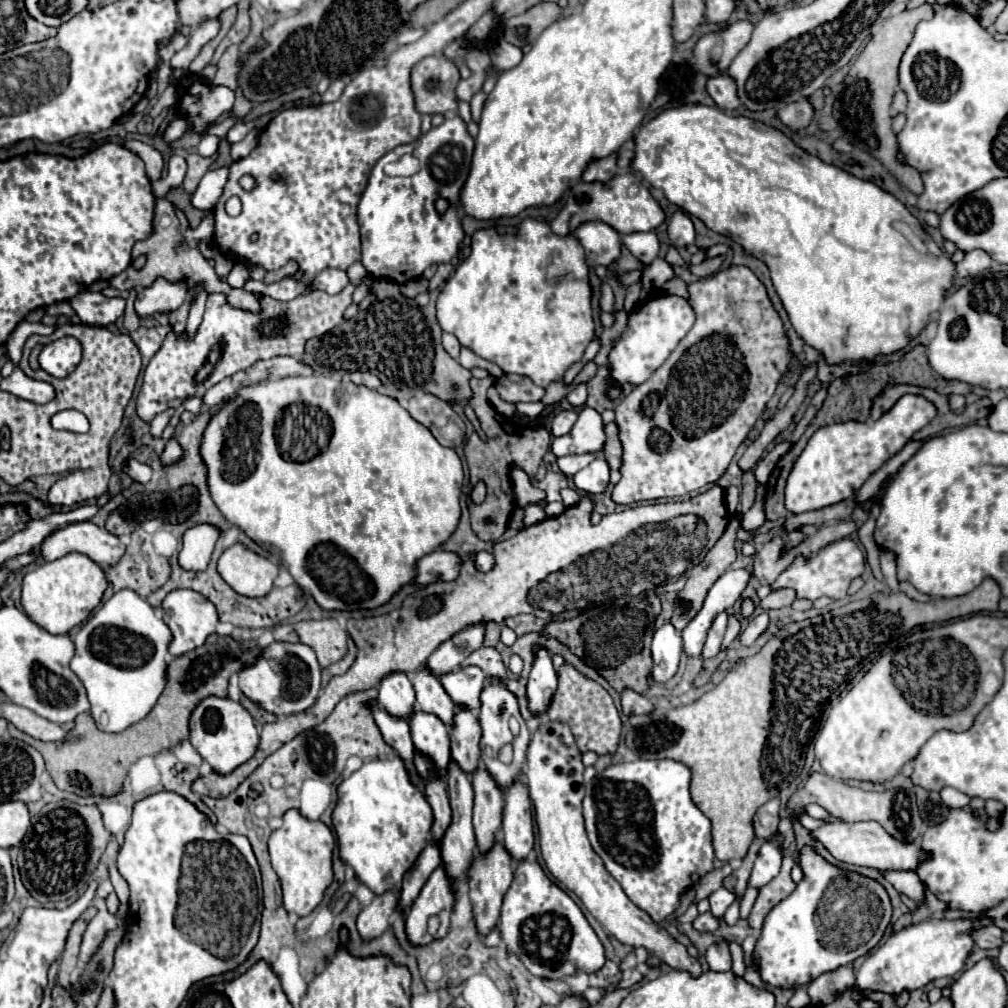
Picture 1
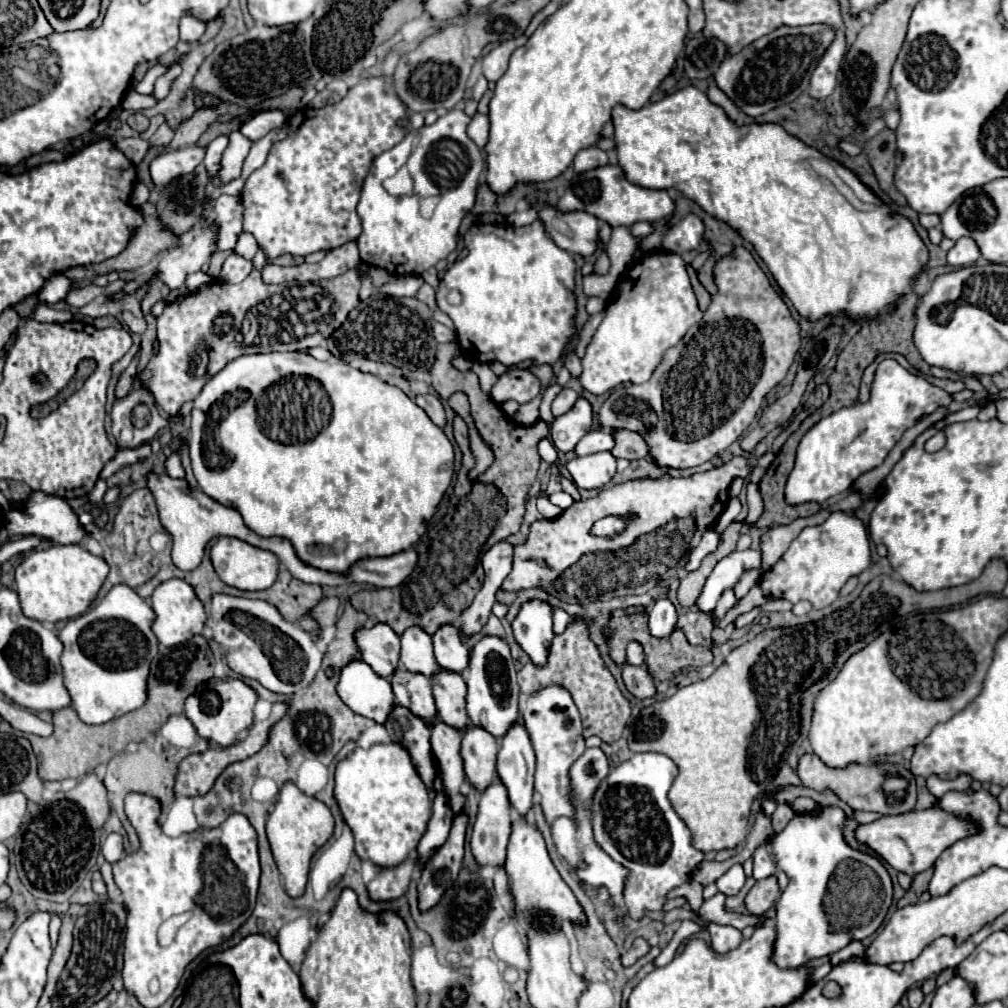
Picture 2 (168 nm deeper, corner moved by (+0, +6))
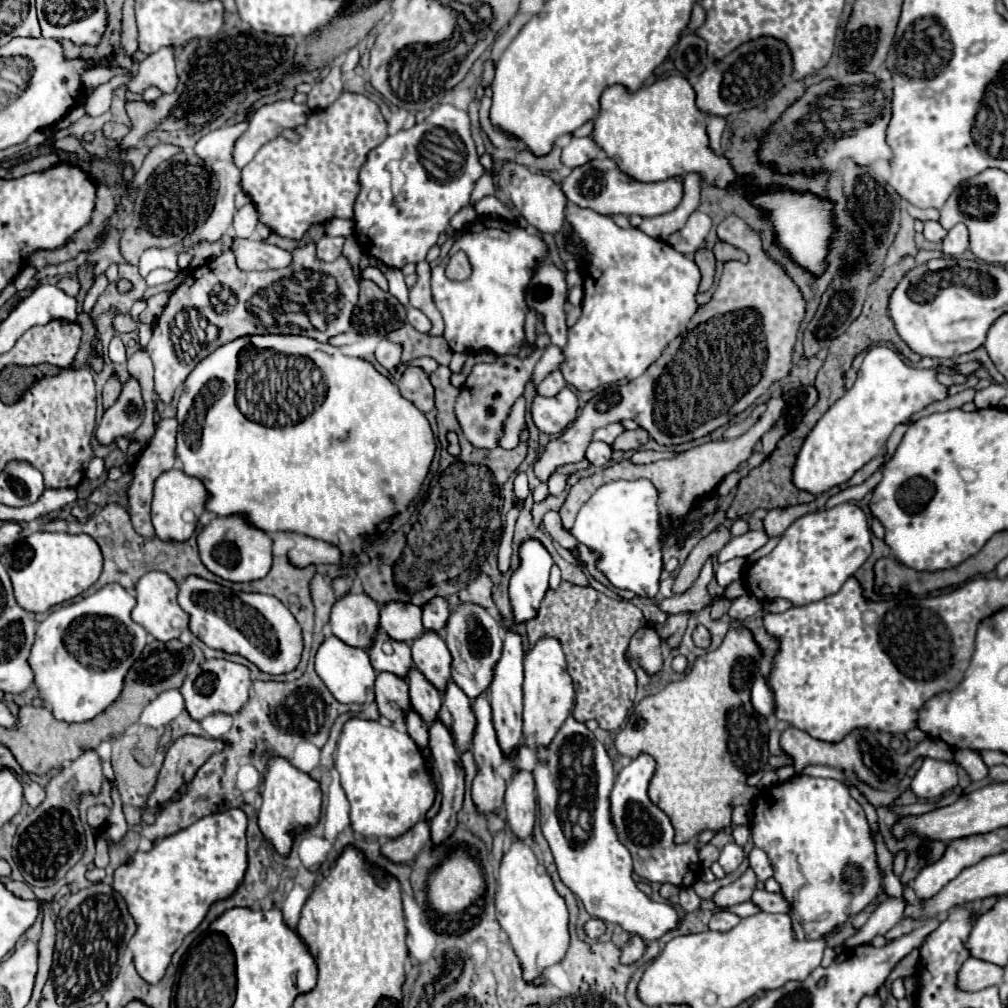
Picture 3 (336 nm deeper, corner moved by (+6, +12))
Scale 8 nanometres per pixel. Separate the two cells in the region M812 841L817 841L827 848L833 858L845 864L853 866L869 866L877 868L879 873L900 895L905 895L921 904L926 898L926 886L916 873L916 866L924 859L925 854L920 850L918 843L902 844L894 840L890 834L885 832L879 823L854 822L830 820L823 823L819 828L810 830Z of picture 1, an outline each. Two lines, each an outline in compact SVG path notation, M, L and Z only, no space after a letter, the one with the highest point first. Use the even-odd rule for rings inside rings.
M830 820L819 828L810 830L812 841L817 841L827 848L833 858L845 864L853 866L869 866L877 870L914 870L925 854L920 850L918 843L902 844L894 840L885 832L879 823L854 822Z
M879 870L900 895L905 895L921 904L926 898L926 886L914 870Z

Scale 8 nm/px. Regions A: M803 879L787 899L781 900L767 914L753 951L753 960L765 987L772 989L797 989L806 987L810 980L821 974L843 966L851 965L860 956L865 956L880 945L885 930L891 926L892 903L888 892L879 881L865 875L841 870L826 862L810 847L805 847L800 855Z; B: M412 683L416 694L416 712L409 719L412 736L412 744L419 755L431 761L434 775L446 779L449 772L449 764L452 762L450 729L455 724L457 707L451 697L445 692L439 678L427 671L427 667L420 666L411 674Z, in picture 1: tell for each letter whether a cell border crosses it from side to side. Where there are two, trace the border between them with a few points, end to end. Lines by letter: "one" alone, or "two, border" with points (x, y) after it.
A: one
B: two, border (416, 709), (435, 715), (449, 729)

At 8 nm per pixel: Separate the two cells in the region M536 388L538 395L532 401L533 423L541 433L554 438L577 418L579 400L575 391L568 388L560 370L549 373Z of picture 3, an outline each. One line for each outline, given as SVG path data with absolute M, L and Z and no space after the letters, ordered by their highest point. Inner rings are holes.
M560 370L549 373L549 376L546 376L541 383L536 385L538 395L544 397L557 396L557 393L561 392L561 389L565 387L568 387L568 384L565 383Z
M568 387L562 388L557 396L537 395L532 403L533 423L541 433L552 438L561 434L580 411L577 395Z

